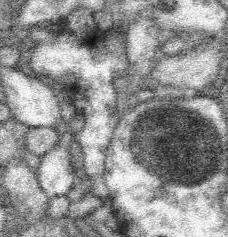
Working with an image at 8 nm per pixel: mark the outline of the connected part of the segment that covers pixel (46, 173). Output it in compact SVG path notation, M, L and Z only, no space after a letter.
M67 129L61 133L61 139L55 149L41 157L41 165L37 169L39 185L43 193L53 199L59 195L67 195L75 185L75 171L71 167L71 143L75 141L75 133Z

